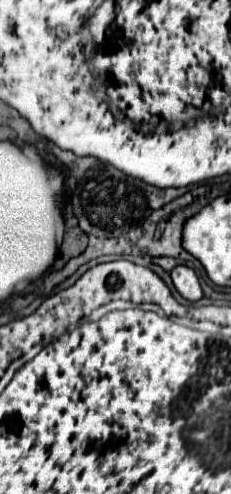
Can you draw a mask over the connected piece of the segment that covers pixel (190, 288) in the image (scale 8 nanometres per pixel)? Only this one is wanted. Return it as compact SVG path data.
M176 266L170 272L170 276L172 276L172 282L182 298L186 298L188 302L198 302L202 298L202 288L200 288L200 282L198 282L192 268Z

